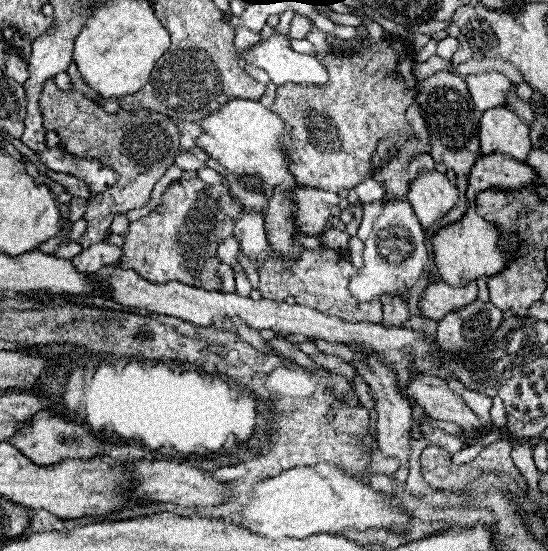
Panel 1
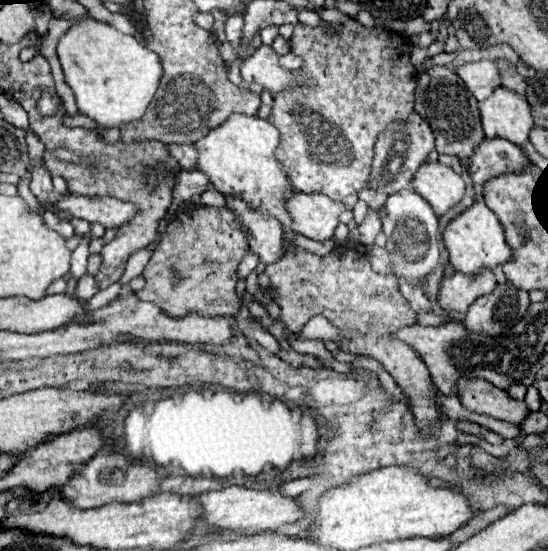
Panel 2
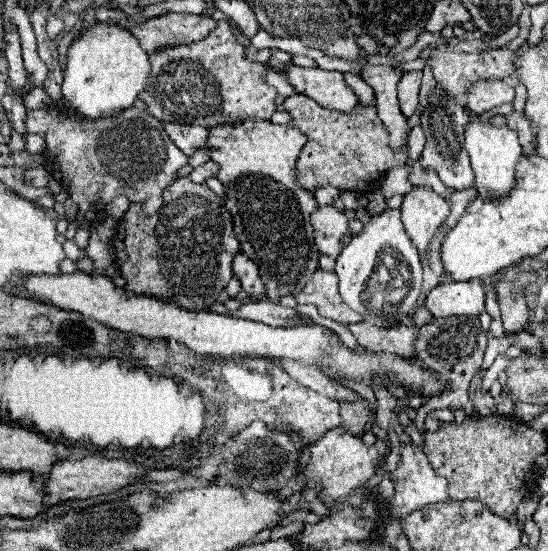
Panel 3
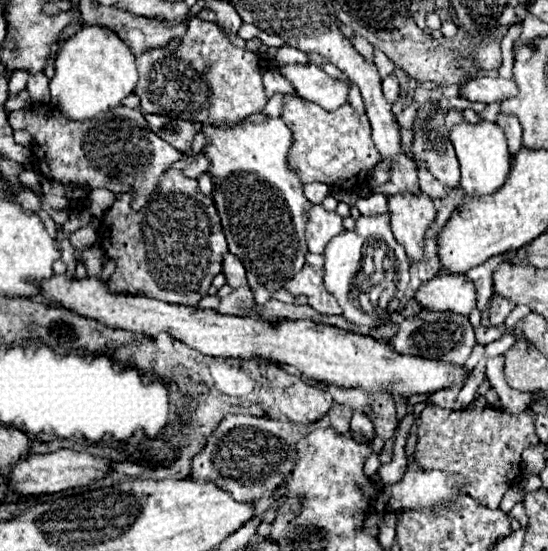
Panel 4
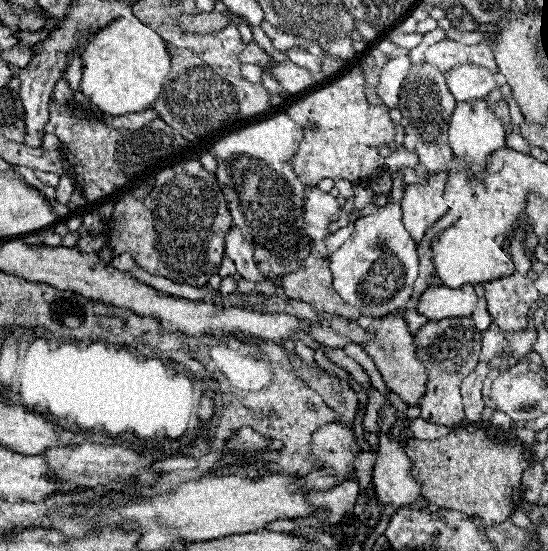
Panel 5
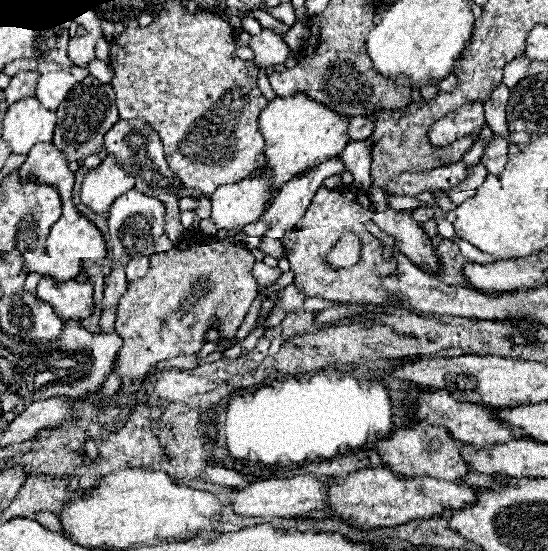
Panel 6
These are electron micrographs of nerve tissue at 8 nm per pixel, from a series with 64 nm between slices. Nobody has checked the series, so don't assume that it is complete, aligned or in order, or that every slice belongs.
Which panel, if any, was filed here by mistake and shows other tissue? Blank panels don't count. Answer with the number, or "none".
none

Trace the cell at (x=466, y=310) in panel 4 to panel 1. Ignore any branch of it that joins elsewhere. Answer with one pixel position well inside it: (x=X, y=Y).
(x=439, y=298)

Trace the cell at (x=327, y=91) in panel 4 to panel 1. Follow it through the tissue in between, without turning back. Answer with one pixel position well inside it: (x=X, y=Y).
(x=276, y=56)

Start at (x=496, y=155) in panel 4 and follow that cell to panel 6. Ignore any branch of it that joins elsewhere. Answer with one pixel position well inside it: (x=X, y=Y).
(x=27, y=123)

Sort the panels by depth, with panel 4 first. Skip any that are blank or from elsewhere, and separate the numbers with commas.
4, 3, 5, 1, 2, 6

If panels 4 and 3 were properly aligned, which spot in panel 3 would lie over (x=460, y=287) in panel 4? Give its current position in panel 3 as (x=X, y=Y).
(x=472, y=296)

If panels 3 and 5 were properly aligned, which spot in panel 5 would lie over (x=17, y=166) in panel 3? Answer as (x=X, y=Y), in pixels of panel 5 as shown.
(x=31, y=163)

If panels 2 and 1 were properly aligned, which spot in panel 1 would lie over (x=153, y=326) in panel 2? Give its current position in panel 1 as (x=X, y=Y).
(x=129, y=295)

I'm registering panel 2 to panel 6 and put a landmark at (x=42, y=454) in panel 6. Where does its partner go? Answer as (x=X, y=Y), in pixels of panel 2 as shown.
(x=503, y=439)

